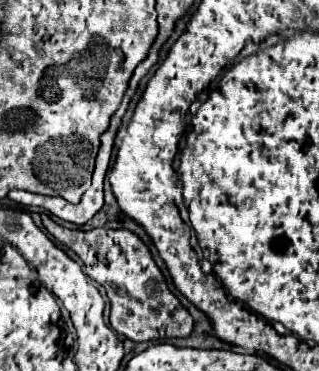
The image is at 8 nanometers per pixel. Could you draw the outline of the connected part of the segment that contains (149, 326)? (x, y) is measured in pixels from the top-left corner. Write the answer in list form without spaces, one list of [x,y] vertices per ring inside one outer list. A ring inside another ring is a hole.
[[[42,215],[42,225],[56,241],[70,247],[86,265],[86,275],[106,289],[110,299],[110,325],[130,341],[154,341],[168,337],[188,337],[194,321],[180,301],[170,293],[164,275],[156,267],[150,249],[128,229],[66,229]]]

